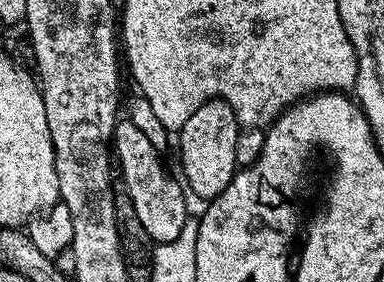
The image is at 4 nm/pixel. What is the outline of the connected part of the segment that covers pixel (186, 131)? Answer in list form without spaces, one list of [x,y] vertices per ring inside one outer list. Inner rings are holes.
[[[213,98],[203,106],[196,106],[192,116],[181,123],[177,131],[178,158],[182,161],[184,186],[191,195],[212,200],[228,188],[239,169],[236,164],[236,140],[239,132],[238,118],[234,109],[222,98]]]

